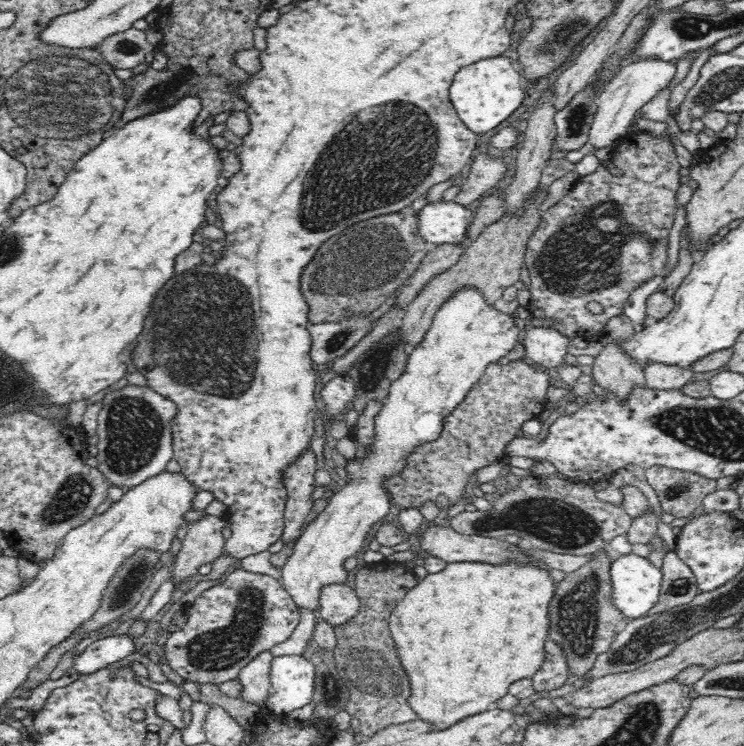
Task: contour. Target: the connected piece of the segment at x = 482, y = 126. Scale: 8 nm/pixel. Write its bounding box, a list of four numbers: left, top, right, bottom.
[450,55,524,134]

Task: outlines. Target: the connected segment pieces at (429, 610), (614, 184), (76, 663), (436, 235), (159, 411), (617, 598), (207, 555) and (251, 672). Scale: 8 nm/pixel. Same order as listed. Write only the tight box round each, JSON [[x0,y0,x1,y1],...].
[[389,562,557,730],[525,131,681,343],[72,634,135,675],[418,202,474,247],[96,384,178,489],[610,553,663,619],[171,515,229,590],[237,650,272,707]]

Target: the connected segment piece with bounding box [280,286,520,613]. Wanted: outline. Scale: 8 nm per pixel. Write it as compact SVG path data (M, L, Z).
M460 288L458 292L454 292L442 306L440 306L440 310L435 314L434 320L428 332L426 332L425 338L418 344L416 347L410 349L408 351L407 362L406 362L406 370L404 370L404 374L400 376L400 378L396 378L392 384L390 384L389 395L384 399L384 404L382 408L378 411L378 414L375 416L375 437L371 442L371 449L369 453L364 456L364 458L354 457L353 459L348 459L345 470L347 471L347 476L349 480L346 483L340 483L339 487L335 489L334 496L330 498L328 504L324 507L324 510L310 523L305 525L303 529L303 533L299 536L298 541L296 541L296 545L294 546L294 553L290 558L288 558L288 562L284 564L282 568L282 578L281 584L286 593L290 595L296 605L300 610L304 611L312 611L318 609L320 607L320 594L321 591L329 585L346 585L348 582L348 570L346 570L344 566L345 560L348 558L355 557L358 552L360 552L362 546L364 546L364 542L366 542L366 538L368 538L368 532L370 530L374 530L376 528L376 524L382 520L382 518L386 518L388 516L388 512L390 512L390 495L388 496L388 492L386 491L385 482L390 478L390 476L396 476L396 474L400 474L404 468L406 468L406 462L408 462L408 456L418 448L418 446L422 446L422 444L428 444L428 442L434 442L434 440L438 440L440 438L440 432L442 432L442 426L444 426L444 420L458 404L464 402L464 398L466 398L466 394L470 392L470 389L476 382L478 382L479 378L482 374L485 373L486 366L497 362L500 360L502 356L506 356L510 350L514 348L514 345L518 342L518 334L520 330L518 326L514 323L514 318L510 314L502 314L498 312L492 304L486 304L484 297L475 289L469 288Z

